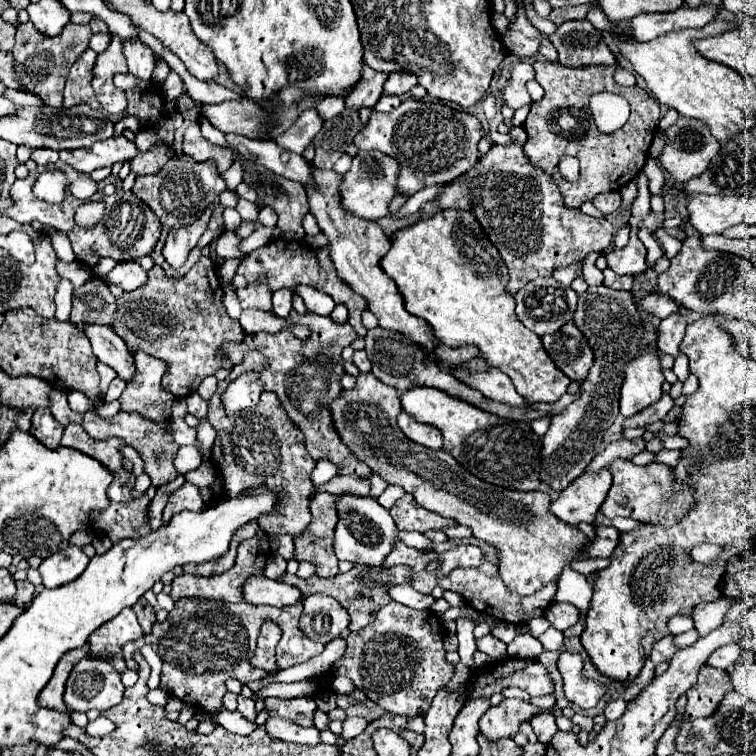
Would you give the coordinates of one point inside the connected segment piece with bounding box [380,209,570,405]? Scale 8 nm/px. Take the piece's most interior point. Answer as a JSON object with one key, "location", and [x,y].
{"location":[450,275]}

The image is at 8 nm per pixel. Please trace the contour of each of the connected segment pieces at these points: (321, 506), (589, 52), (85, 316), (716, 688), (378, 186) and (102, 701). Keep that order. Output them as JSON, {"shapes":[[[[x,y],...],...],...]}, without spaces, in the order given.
{"shapes":[[[[316,493],[316,497],[310,499],[312,521],[302,535],[294,537],[294,559],[312,563],[318,577],[334,577],[338,573],[338,559],[332,551],[338,521],[334,505],[336,497],[332,493]]],[[[566,21],[558,25],[548,39],[558,51],[558,63],[564,67],[616,65],[600,31],[596,31],[588,21]]],[[[88,279],[82,287],[74,289],[72,299],[72,323],[100,323],[110,325],[116,311],[114,295],[108,291],[106,283]]],[[[704,665],[698,673],[698,683],[686,693],[688,703],[686,703],[684,719],[690,721],[696,717],[712,715],[718,709],[722,695],[730,689],[732,689],[732,683],[726,671]]],[[[360,151],[352,161],[352,169],[344,175],[340,187],[342,207],[346,207],[346,211],[362,219],[374,221],[374,215],[386,217],[388,203],[396,195],[396,179],[398,179],[398,163],[392,157],[386,157],[380,151]]],[[[86,657],[72,667],[66,681],[66,707],[70,711],[106,711],[122,701],[120,673],[108,661]]]]}

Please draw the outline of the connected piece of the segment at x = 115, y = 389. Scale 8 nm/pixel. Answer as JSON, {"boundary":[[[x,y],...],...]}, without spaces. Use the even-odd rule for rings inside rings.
{"boundary":[[[114,379],[112,383],[110,383],[110,387],[108,387],[108,391],[106,391],[106,395],[104,395],[104,401],[114,401],[114,399],[118,399],[120,395],[122,395],[122,391],[124,391],[124,387],[126,387],[126,381],[122,381],[122,379]]]}

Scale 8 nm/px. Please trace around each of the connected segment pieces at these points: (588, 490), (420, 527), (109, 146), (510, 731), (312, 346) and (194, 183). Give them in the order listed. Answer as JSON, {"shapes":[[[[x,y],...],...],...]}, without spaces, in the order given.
{"shapes":[[[[608,467],[596,473],[584,471],[558,495],[558,499],[550,501],[550,511],[568,525],[578,525],[582,521],[594,523],[610,483],[612,475]]],[[[408,493],[396,501],[396,505],[390,509],[390,515],[402,531],[428,531],[456,525],[456,521],[452,519],[444,519],[438,513],[422,509]]],[[[120,135],[110,137],[106,141],[98,141],[86,149],[62,151],[62,161],[80,173],[92,173],[98,167],[108,167],[114,165],[116,161],[130,161],[136,155],[138,155],[136,145],[128,141],[124,135]]],[[[504,699],[500,705],[492,705],[486,715],[480,719],[480,733],[488,741],[498,741],[502,737],[514,737],[518,733],[520,723],[526,717],[534,717],[536,713],[544,713],[546,709],[530,705],[522,699]]],[[[293,309],[286,321],[288,326],[292,323],[308,325],[312,335],[306,341],[296,339],[290,333],[290,329],[284,329],[284,331],[275,334],[258,333],[258,335],[246,335],[241,343],[227,342],[224,345],[226,355],[230,357],[230,361],[234,365],[238,365],[238,363],[244,361],[246,351],[250,351],[250,349],[260,351],[268,360],[268,362],[264,362],[266,375],[262,375],[262,383],[260,385],[278,395],[278,399],[282,401],[288,417],[304,433],[304,437],[306,437],[304,443],[306,443],[306,449],[310,451],[310,457],[314,461],[330,459],[334,465],[340,467],[340,475],[358,475],[362,479],[370,479],[372,471],[350,453],[350,449],[340,441],[340,437],[334,431],[332,421],[330,421],[330,403],[342,391],[338,379],[344,375],[344,369],[338,367],[338,359],[340,359],[342,349],[346,345],[352,345],[352,341],[356,339],[356,333],[352,331],[352,327],[348,323],[338,325],[332,319],[320,317],[316,313],[298,315]]],[[[178,155],[174,159],[170,159],[170,163],[166,163],[166,167],[162,167],[162,171],[158,171],[156,175],[144,175],[144,177],[136,179],[132,193],[138,199],[142,199],[156,213],[156,217],[162,223],[162,235],[156,243],[156,249],[152,251],[152,259],[156,261],[156,265],[160,265],[162,269],[168,267],[162,257],[162,245],[168,235],[168,229],[194,223],[198,219],[198,215],[202,215],[202,211],[206,211],[208,205],[212,201],[216,201],[216,195],[222,193],[224,189],[226,189],[224,181],[220,179],[220,173],[218,173],[214,161],[194,163],[190,157],[182,159]]]]}

